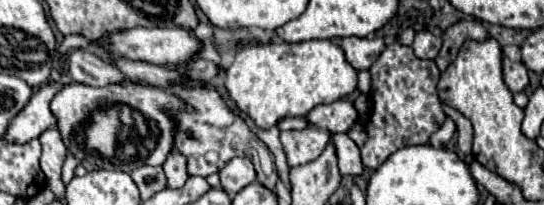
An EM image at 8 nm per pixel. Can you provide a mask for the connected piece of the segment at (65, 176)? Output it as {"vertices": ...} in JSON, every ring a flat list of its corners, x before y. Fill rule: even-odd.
{"vertices":[[67,156,67,160,65,160,65,164,63,164,63,170,61,170,61,180,63,180,63,184,69,184,71,182,71,178,75,176,75,166,79,164,79,160,75,158,75,156]]}

